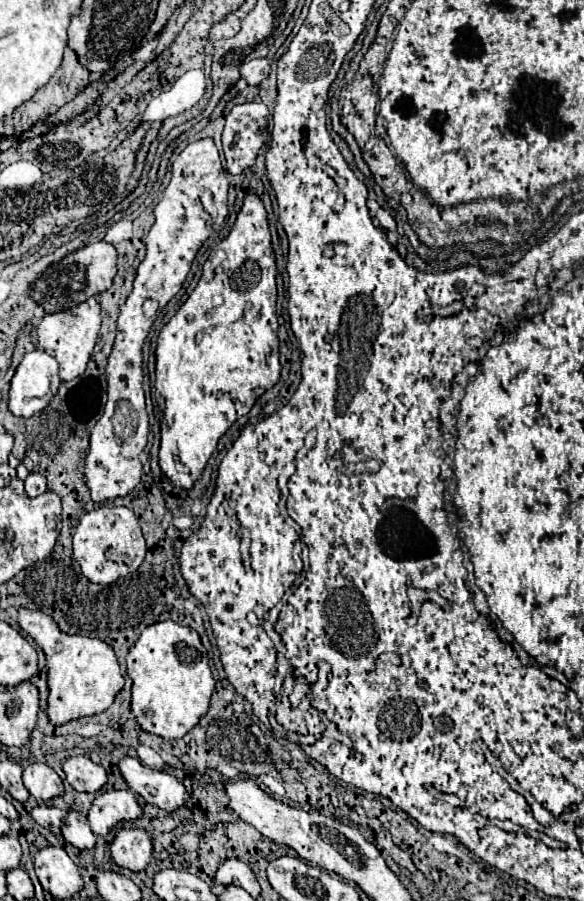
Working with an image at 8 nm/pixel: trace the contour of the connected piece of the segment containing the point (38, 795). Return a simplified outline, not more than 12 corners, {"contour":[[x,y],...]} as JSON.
{"contour":[[29,764],[23,782],[39,802],[63,794],[63,780],[47,764]]}

